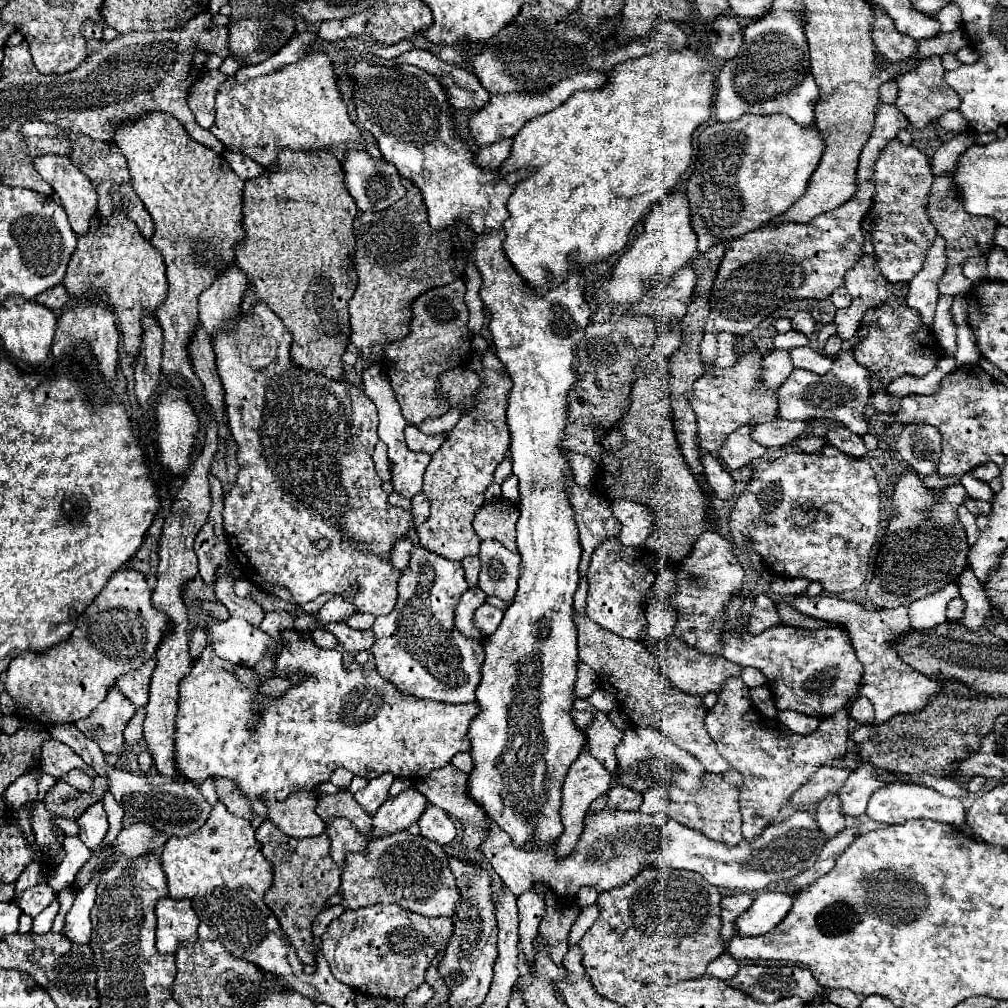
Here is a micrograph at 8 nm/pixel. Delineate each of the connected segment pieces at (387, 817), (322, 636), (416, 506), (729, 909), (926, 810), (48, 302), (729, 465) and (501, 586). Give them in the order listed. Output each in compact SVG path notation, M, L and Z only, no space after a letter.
M414 787L400 791L374 813L374 835L408 829L424 813L428 799Z
M317 628L316 631L312 633L312 641L314 641L314 645L320 647L320 649L335 649L339 645L334 635L321 628Z
M418 493L418 497L412 497L412 513L414 513L416 527L430 515L430 501L424 493Z
M734 893L730 897L724 897L720 907L722 907L722 913L720 913L720 919L722 919L722 943L728 945L730 937L734 937L734 921L746 911L750 909L750 905L754 903L754 897L748 895L748 893Z
M894 781L890 785L884 785L880 791L876 791L866 807L866 815L878 823L886 825L897 825L910 821L910 819L932 819L932 821L942 821L954 827L962 827L966 821L966 813L962 807L962 801L956 797L944 797L932 787L922 787L922 785L908 785Z
M56 285L54 289L48 289L46 293L40 293L36 301L48 309L62 309L68 303L68 291L64 285Z
M756 423L744 425L740 429L736 429L734 433L730 433L722 445L722 449L718 451L720 461L724 463L726 469L742 469L744 465L748 465L754 459L760 459L766 453L766 447L758 445L752 439L752 429Z
M488 539L488 541L482 541L478 557L482 563L478 587L486 595L496 595L502 601L510 603L516 595L520 555L508 551L498 541Z

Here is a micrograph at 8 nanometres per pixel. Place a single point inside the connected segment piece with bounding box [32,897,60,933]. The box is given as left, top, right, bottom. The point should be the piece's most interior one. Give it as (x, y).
(43, 922)

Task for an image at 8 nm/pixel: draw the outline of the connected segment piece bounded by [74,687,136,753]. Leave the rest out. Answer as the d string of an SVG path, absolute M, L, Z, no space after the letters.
M110 689L108 697L84 719L74 725L90 735L104 753L120 753L124 745L124 727L132 719L136 707L128 697L118 693L118 689Z

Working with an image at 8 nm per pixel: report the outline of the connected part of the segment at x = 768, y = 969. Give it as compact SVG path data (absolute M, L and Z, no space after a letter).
M742 965L738 969L738 973L732 979L728 979L726 983L762 1003L772 1003L772 1001L778 1001L778 999L790 997L790 995L798 995L806 1003L810 1003L822 993L822 987L818 987L818 983L810 975L810 971L804 967L798 967L798 965Z

